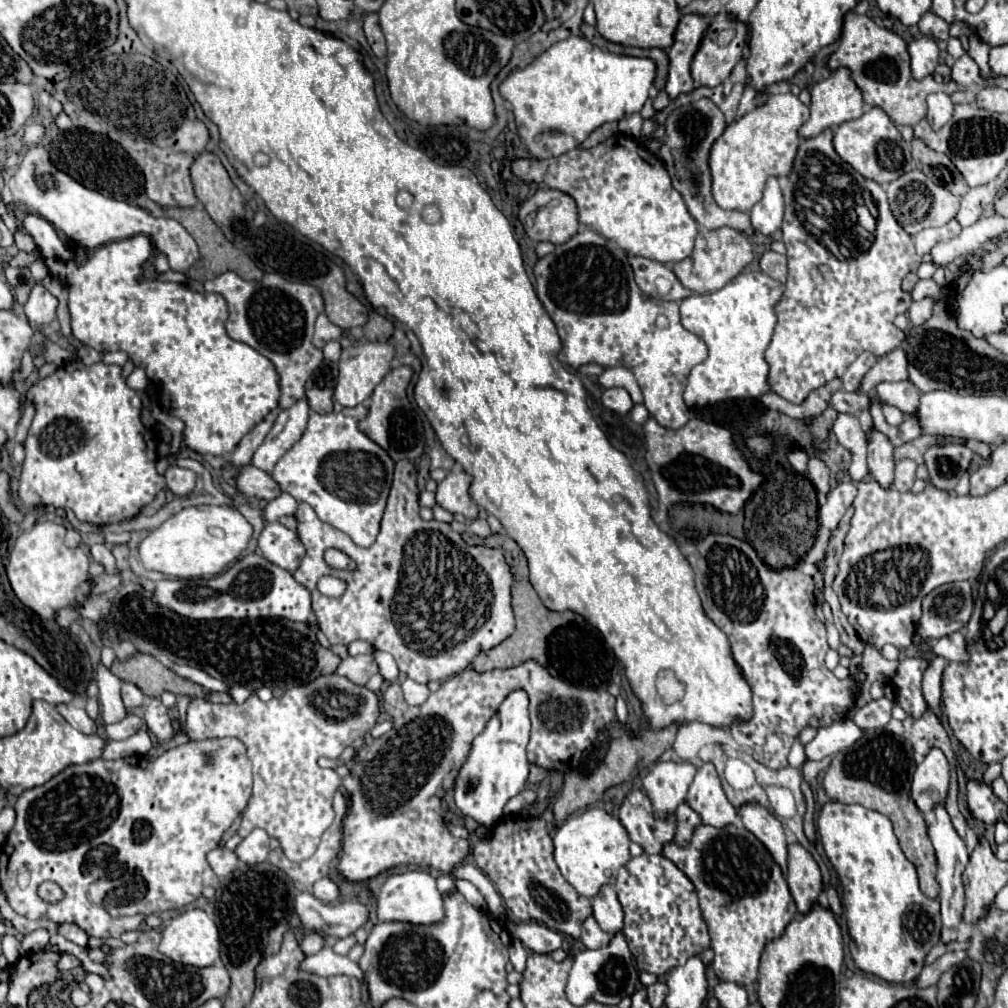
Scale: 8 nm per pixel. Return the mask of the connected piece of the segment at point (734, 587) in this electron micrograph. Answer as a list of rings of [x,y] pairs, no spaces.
[[[706,535],[698,545],[696,553],[688,557],[688,563],[696,575],[696,591],[702,599],[702,607],[706,615],[728,635],[732,659],[742,671],[744,679],[752,689],[754,711],[746,721],[732,721],[728,725],[728,733],[734,737],[738,745],[750,747],[754,751],[754,759],[770,769],[786,767],[786,755],[806,727],[828,727],[834,721],[846,717],[852,707],[850,679],[836,679],[832,671],[826,669],[824,657],[828,651],[826,627],[816,617],[816,583],[810,575],[804,575],[798,567],[770,569],[758,557],[756,549],[732,535]]]

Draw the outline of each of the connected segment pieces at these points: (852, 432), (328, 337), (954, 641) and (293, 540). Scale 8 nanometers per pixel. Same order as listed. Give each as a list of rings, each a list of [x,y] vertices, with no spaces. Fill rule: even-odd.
[[[842,413],[834,427],[832,427],[836,439],[852,453],[852,463],[850,463],[850,477],[854,481],[862,481],[868,475],[868,465],[866,465],[866,433],[862,431],[858,417]]]
[[[322,313],[322,315],[318,315],[318,319],[316,319],[316,333],[314,333],[314,339],[312,339],[314,347],[322,349],[328,341],[340,339],[340,335],[342,335],[342,329],[340,329],[338,325],[330,323],[330,321],[328,321],[328,317],[326,317],[324,313]]]
[[[960,631],[936,639],[932,643],[932,651],[944,657],[946,661],[966,661],[968,659],[968,653],[964,653],[964,635]]]
[[[268,523],[262,529],[258,537],[258,547],[268,561],[282,569],[288,569],[290,573],[298,569],[300,561],[306,555],[306,549],[298,539],[298,533],[286,529],[280,523]]]

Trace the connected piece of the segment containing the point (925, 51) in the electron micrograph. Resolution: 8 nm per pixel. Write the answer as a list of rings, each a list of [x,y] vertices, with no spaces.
[[[920,37],[908,45],[910,59],[912,59],[912,75],[914,79],[924,79],[926,75],[934,73],[938,65],[940,49],[932,37]]]

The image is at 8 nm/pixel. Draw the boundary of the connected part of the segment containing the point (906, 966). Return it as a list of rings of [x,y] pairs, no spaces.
[[[838,801],[826,803],[818,811],[818,833],[824,845],[824,851],[834,865],[842,887],[844,887],[844,911],[846,911],[846,923],[850,935],[849,945],[856,945],[858,953],[854,957],[854,963],[864,973],[872,973],[888,983],[912,983],[918,979],[926,955],[930,949],[940,943],[940,901],[928,899],[920,887],[918,887],[918,875],[914,865],[904,857],[898,839],[892,831],[892,821],[872,809],[866,809],[862,805],[844,805]]]

